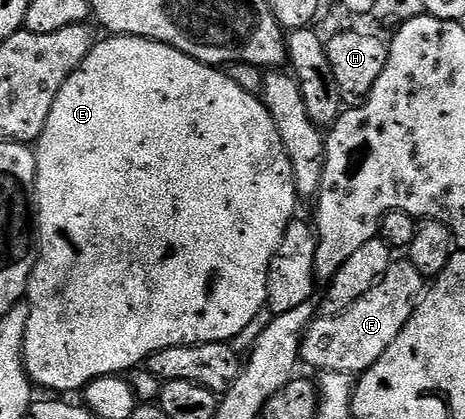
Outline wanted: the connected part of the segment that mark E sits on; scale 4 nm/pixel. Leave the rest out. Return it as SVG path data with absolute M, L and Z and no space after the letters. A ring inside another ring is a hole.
M109 36L106 42L98 41L93 51L79 64L67 84L59 88L59 96L55 96L55 104L51 104L51 116L47 116L47 124L35 143L37 155L37 196L35 199L35 218L37 221L37 236L39 249L37 263L33 274L29 278L27 301L29 303L29 319L27 320L27 332L25 333L25 371L29 373L29 381L34 387L49 390L45 392L57 392L53 390L77 390L84 391L89 382L96 378L109 375L124 375L126 372L140 367L155 352L163 348L175 348L176 346L194 346L195 344L207 344L208 342L232 343L253 321L257 313L266 309L269 297L267 296L267 276L269 265L279 248L279 240L283 240L283 232L287 224L293 221L298 213L299 199L295 188L295 176L291 172L291 160L283 148L283 140L279 140L279 128L275 128L275 120L267 112L264 101L258 95L243 92L235 80L231 80L224 69L216 66L208 66L183 52L179 52L174 46L168 46L162 42L156 42L150 38L131 38L128 36Z

